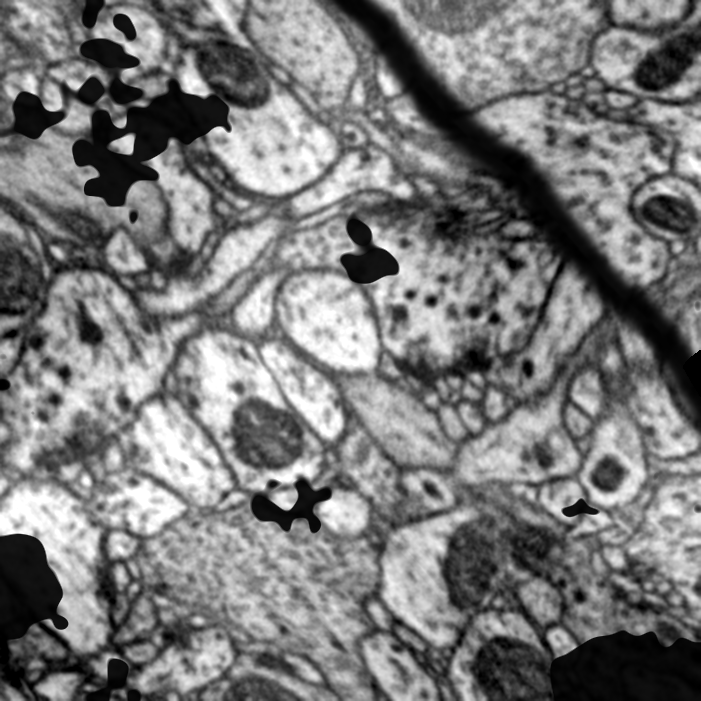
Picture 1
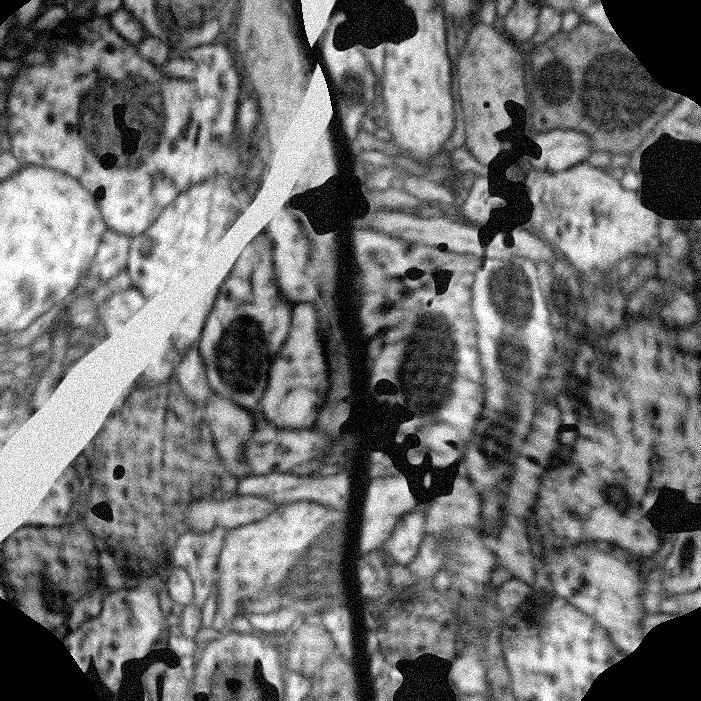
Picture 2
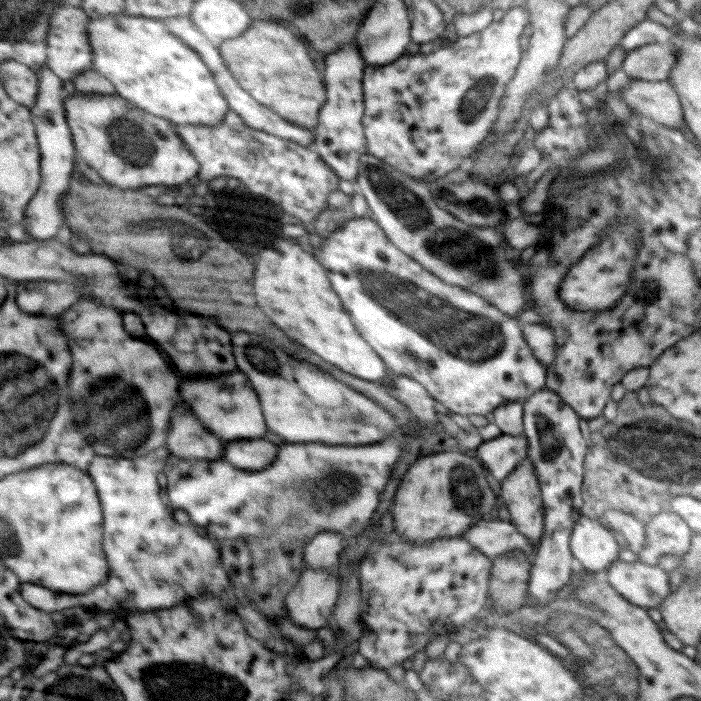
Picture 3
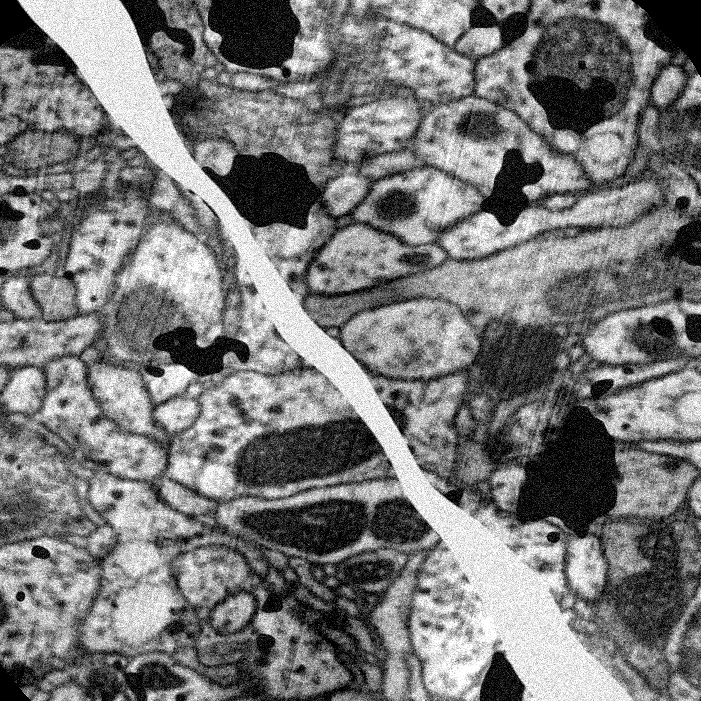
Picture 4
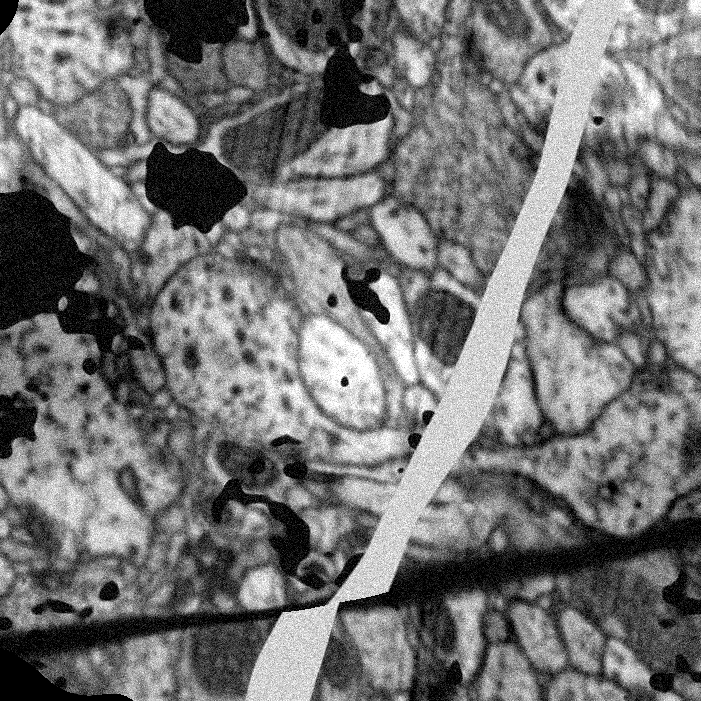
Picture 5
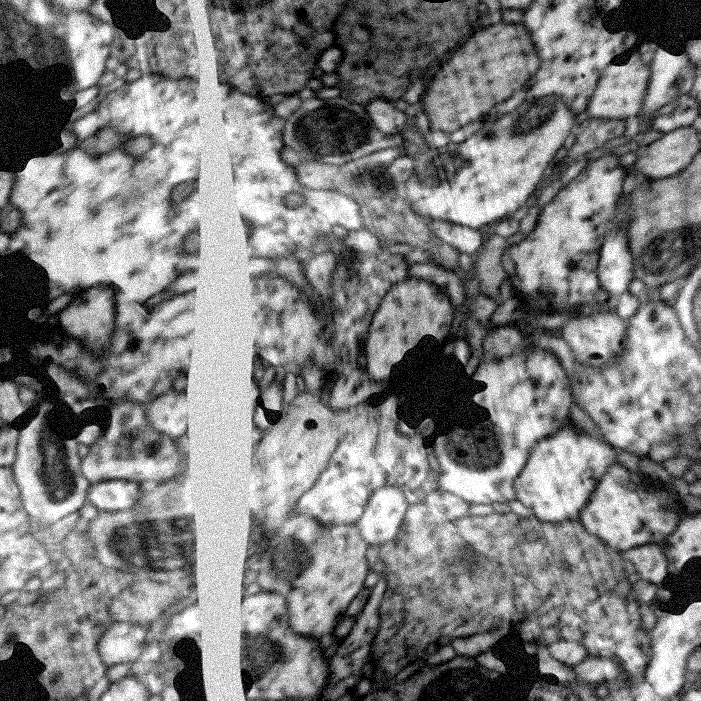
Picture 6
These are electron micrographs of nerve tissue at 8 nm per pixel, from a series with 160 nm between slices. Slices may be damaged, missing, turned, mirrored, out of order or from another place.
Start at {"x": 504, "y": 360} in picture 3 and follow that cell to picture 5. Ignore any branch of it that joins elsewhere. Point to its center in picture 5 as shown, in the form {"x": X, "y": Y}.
{"x": 227, "y": 335}

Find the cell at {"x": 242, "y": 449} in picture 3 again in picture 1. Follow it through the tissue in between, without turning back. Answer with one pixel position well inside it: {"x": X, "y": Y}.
{"x": 347, "y": 512}

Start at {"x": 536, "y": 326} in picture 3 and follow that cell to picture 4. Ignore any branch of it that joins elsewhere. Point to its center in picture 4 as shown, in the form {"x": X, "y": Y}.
{"x": 182, "y": 499}

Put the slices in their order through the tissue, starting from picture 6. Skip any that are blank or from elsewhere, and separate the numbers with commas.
6, 1, 5, 2, 4, 3

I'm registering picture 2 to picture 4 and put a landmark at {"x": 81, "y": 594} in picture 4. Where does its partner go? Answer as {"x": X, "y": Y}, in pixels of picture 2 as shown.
{"x": 575, "y": 615}

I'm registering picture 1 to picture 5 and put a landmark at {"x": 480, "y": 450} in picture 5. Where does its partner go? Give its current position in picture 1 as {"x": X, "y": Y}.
{"x": 219, "y": 320}

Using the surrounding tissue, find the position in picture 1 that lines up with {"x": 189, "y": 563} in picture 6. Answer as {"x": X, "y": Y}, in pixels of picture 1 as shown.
{"x": 507, "y": 568}

